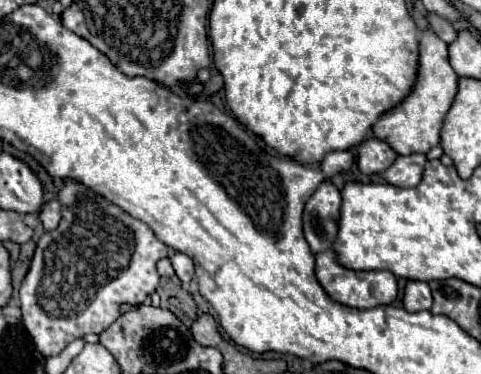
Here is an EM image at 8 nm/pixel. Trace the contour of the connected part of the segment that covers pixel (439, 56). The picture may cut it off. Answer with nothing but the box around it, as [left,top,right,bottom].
[373,28,457,154]

